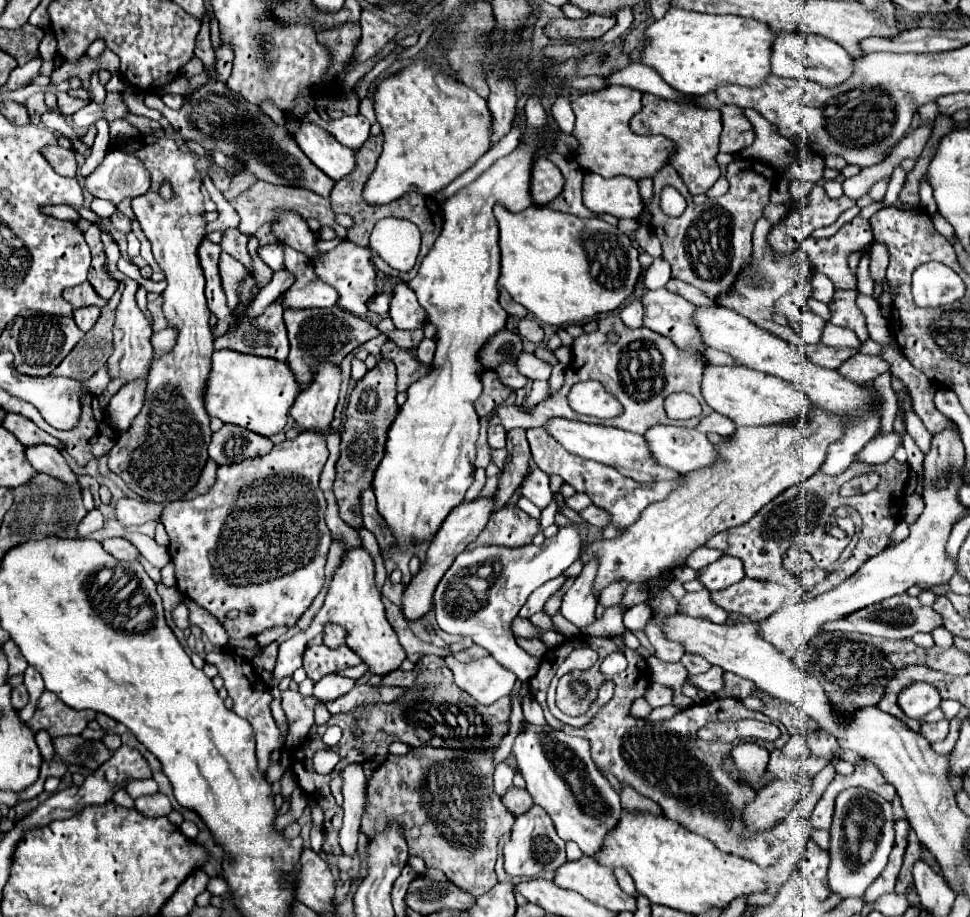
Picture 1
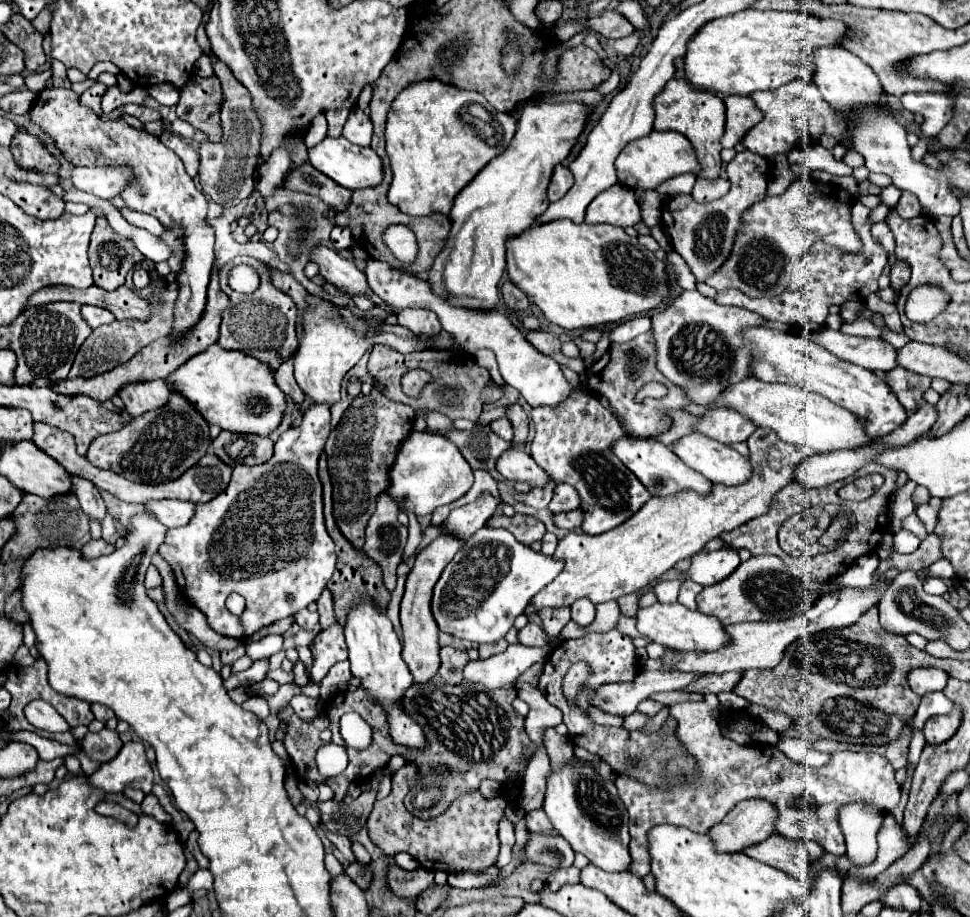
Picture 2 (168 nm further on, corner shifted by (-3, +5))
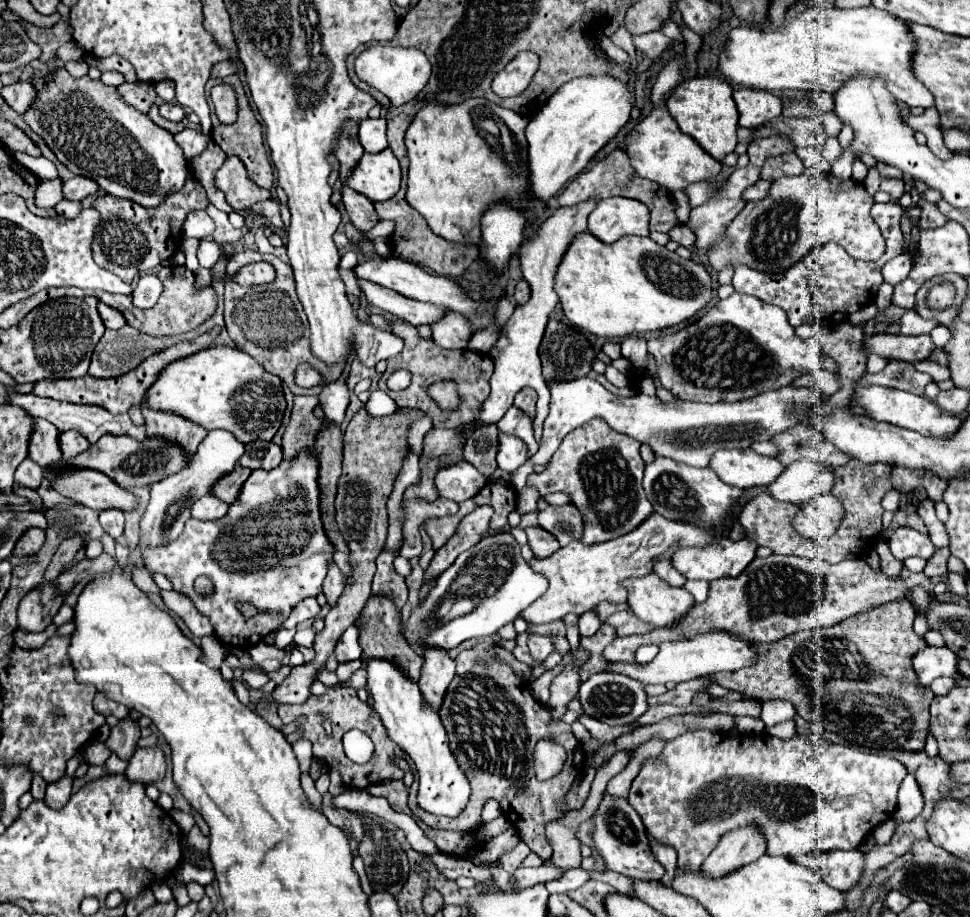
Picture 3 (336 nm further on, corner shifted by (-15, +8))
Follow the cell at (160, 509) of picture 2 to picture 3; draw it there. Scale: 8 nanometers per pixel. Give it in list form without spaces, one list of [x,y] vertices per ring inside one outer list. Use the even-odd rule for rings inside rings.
[[[204,496],[194,502],[192,518],[198,520],[218,520],[228,512],[228,504],[216,496]]]

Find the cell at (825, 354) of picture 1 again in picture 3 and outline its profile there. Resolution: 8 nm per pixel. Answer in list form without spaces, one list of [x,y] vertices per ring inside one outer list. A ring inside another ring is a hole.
[[[878,334],[864,342],[866,350],[876,352],[882,358],[898,358],[898,360],[924,360],[932,354],[934,342],[930,334],[920,336],[892,336],[892,334]]]

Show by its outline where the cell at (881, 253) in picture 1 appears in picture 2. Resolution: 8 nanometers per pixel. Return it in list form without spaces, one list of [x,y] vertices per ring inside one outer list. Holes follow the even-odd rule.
[[[882,221],[882,223],[874,223],[874,225],[872,225],[872,235],[876,237],[876,241],[878,241],[880,245],[884,245],[884,251],[886,251],[888,255],[894,253],[894,249],[896,249],[896,241],[894,241],[894,235],[890,233],[886,221]]]

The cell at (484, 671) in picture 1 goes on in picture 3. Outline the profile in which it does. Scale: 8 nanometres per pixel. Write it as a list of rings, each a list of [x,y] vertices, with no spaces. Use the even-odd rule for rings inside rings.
[[[552,632],[548,634],[530,634],[528,636],[528,648],[532,658],[536,660],[546,660],[548,654],[554,650],[554,636]]]

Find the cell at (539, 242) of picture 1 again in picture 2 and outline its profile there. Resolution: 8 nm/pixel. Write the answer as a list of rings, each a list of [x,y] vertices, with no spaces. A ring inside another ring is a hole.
[[[556,219],[552,223],[536,225],[526,229],[526,233],[508,237],[506,261],[510,281],[520,287],[520,291],[524,291],[534,305],[540,307],[550,323],[564,329],[604,327],[634,315],[648,313],[650,309],[662,307],[668,301],[664,263],[660,263],[660,259],[656,259],[654,253],[648,251],[636,237],[626,235],[622,227],[612,227],[608,223],[588,225],[572,223],[570,219]]]

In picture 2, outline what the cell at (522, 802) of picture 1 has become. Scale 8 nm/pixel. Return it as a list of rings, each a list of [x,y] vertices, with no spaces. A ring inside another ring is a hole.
[[[534,809],[534,811],[526,811],[526,827],[534,833],[550,833],[554,831],[554,827],[550,825],[550,819],[546,817],[546,813],[542,809]]]

